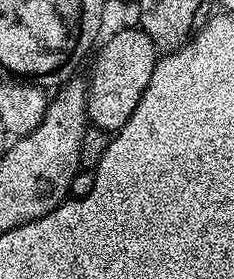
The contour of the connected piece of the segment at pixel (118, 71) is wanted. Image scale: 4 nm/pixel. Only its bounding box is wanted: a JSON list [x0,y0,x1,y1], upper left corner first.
[87,26,158,133]

